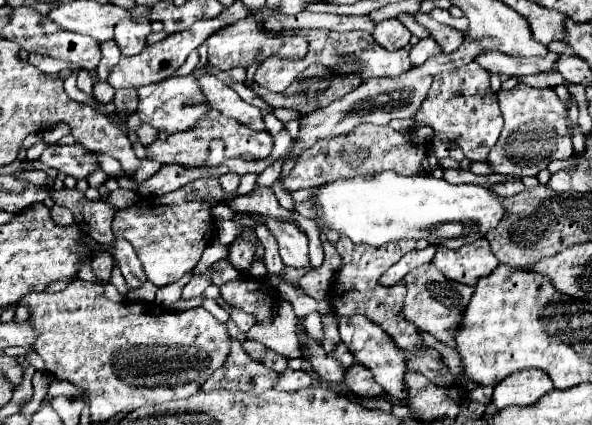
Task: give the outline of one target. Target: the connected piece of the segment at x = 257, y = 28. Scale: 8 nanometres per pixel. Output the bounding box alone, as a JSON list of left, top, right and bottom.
[207,16,307,70]

